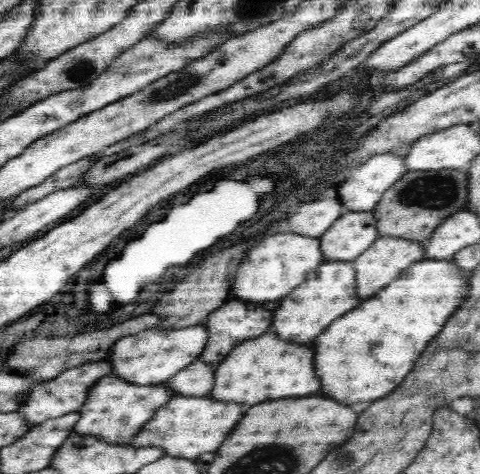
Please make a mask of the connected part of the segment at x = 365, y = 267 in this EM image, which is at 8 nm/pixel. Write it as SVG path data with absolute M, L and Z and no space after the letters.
M381 237L375 239L374 243L356 259L350 261L356 276L356 290L358 298L372 297L376 292L384 289L386 285L396 281L405 267L424 259L424 247L422 244L408 241L402 238Z

